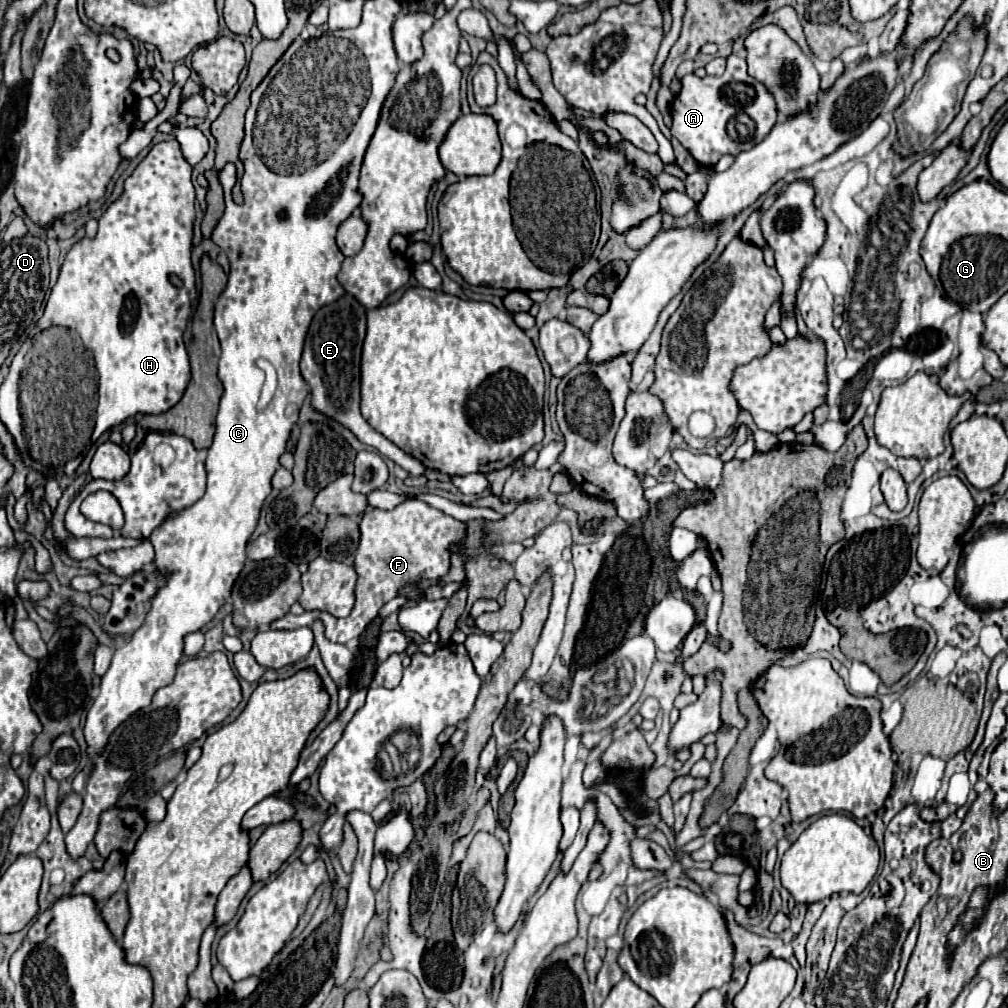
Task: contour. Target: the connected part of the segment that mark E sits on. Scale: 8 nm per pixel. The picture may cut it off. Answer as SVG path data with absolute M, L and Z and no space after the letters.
M345 295L339 301L325 305L323 309L317 311L309 327L303 357L301 357L301 375L311 387L311 407L331 419L337 419L337 423L349 429L361 443L375 447L381 455L387 455L397 465L407 469L409 475L423 475L425 467L417 459L409 457L405 451L395 447L385 435L369 427L369 423L359 413L359 395L361 395L359 363L361 363L363 339L365 339L365 309L355 297Z

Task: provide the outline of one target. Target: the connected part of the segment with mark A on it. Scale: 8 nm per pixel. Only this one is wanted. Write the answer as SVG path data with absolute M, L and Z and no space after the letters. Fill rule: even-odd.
M735 55L727 57L727 71L723 77L707 75L701 79L691 73L681 79L681 85L683 87L681 87L679 95L675 97L673 109L671 109L671 117L673 117L671 135L677 137L681 141L681 145L685 149L689 149L689 153L695 157L695 161L705 167L715 165L725 153L737 155L745 149L751 149L775 125L777 111L773 105L773 97L769 97L769 93L765 93L765 87L761 83L753 81L753 77L747 75L747 63L741 57L735 57ZM741 111L745 111L757 125L757 131L755 131L751 143L737 143L737 141L729 139L727 131L725 131L727 121Z

